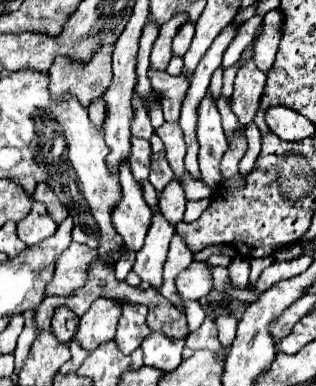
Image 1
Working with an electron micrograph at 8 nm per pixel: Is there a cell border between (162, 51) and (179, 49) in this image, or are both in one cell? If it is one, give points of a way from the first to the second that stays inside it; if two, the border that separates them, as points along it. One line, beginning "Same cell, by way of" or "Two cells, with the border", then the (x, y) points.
Two cells, with the border (173, 55), (171, 45), (172, 40), (174, 39), (174, 36), (176, 35), (178, 28), (180, 28), (182, 24), (185, 24), (187, 21), (189, 21)

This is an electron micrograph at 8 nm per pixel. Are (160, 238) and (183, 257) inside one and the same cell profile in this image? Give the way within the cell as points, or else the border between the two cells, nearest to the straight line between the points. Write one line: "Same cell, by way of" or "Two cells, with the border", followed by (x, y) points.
Two cells, with the border (159, 289), (163, 284), (163, 267), (168, 257), (169, 247), (177, 233)

